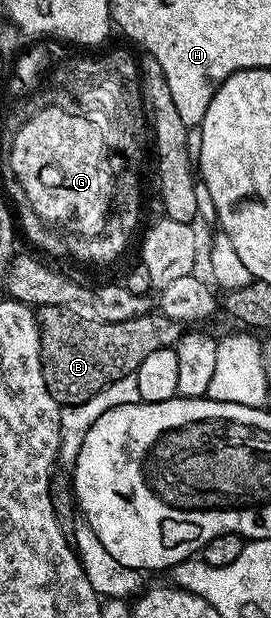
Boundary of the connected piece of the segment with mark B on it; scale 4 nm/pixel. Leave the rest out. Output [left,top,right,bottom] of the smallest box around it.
[36,306,182,406]

